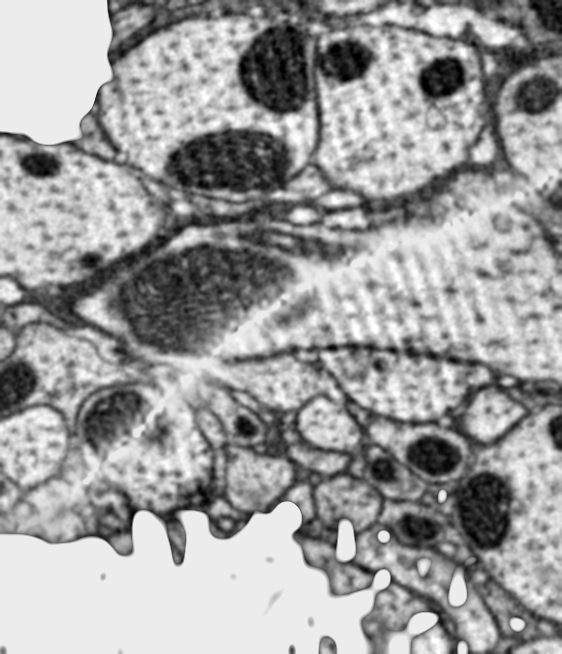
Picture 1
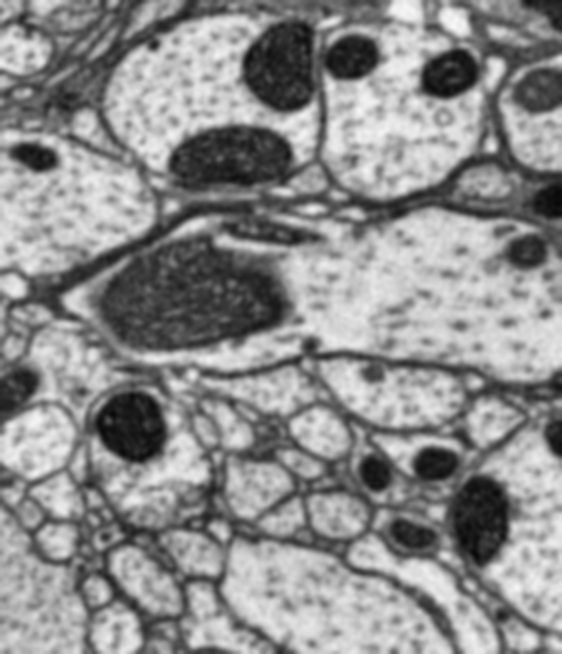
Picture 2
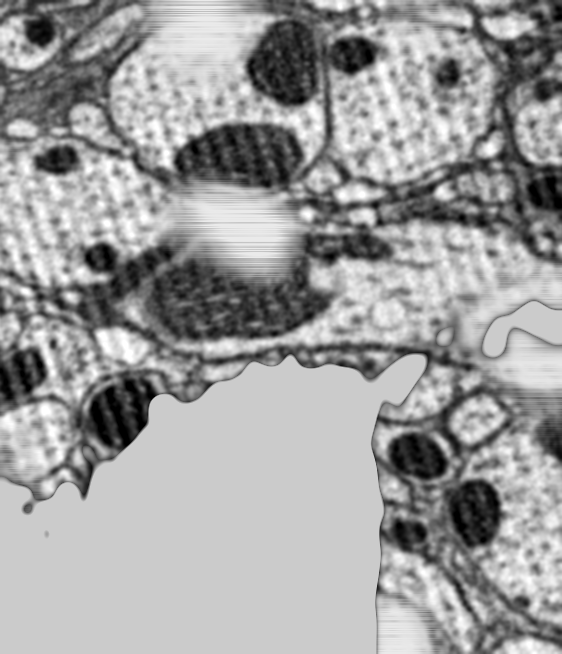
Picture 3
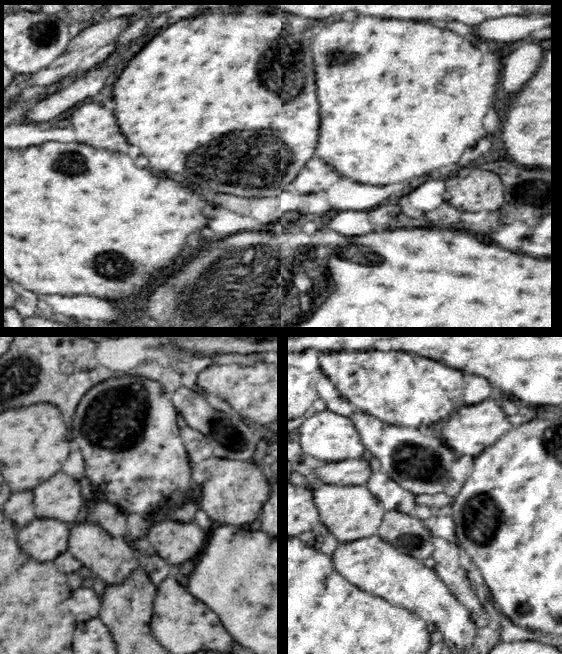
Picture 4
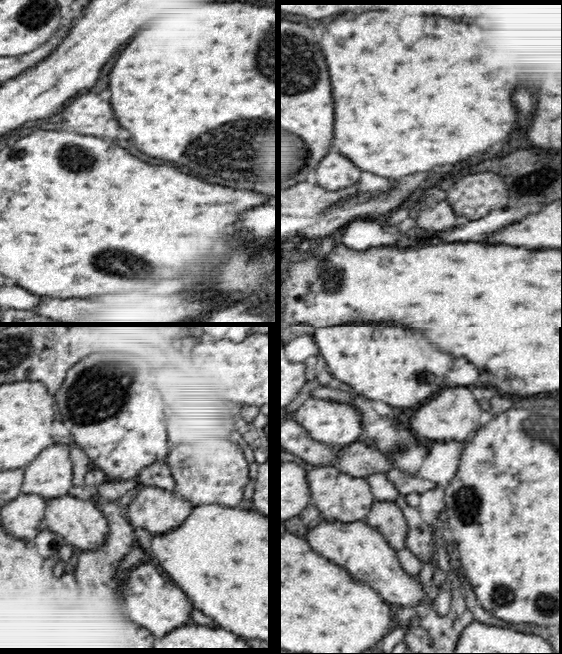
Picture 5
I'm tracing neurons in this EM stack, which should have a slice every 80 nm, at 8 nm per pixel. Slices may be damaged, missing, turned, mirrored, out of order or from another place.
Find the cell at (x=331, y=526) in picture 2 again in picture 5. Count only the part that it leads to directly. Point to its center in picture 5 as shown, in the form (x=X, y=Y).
(x=342, y=498)

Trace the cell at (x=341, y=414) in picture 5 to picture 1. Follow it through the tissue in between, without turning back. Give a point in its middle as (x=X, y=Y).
(x=328, y=425)

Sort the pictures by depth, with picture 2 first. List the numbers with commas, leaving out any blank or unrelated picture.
2, 1, 3, 4, 5

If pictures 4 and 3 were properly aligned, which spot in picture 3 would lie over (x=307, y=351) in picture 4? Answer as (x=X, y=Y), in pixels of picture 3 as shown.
(x=300, y=342)

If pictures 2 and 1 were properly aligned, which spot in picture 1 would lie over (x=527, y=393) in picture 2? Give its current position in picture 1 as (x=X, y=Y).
(x=534, y=388)

